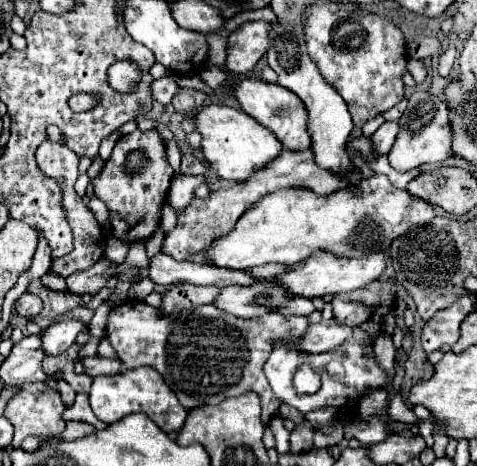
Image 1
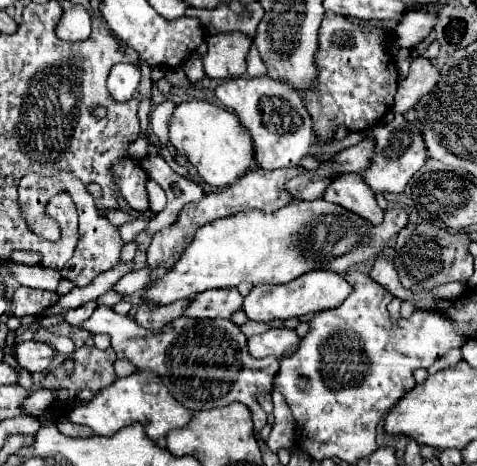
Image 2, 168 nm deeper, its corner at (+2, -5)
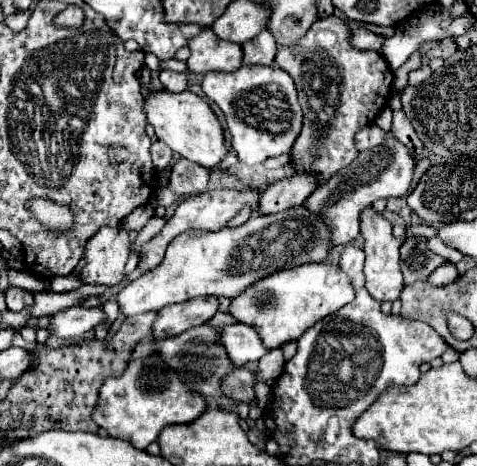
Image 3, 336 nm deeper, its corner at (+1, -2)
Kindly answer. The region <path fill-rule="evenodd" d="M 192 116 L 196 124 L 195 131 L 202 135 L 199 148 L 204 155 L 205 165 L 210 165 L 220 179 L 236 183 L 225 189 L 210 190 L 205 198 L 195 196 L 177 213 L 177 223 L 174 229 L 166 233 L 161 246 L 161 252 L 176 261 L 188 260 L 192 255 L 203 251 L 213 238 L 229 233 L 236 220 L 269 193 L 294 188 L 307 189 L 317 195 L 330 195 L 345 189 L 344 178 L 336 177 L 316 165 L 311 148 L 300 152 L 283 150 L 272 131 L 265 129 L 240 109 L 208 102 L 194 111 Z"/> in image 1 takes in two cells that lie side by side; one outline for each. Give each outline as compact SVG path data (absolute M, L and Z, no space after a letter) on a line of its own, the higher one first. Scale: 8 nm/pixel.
M206 103L201 109L192 113L195 131L202 135L200 152L204 155L205 165L210 165L220 179L241 183L246 181L259 166L269 163L283 151L280 141L272 131L265 129L256 119L240 109L233 109L224 104Z
M311 148L300 152L283 150L276 159L253 171L246 181L235 183L232 187L225 189L210 190L208 197L195 196L189 200L187 206L177 213L177 223L174 229L166 233L161 252L173 257L176 261L188 260L192 255L203 251L213 238L229 233L236 220L240 219L248 208L255 205L261 197L274 191L294 188L307 189L307 191L312 191L317 195L330 195L330 193L345 189L345 186L344 178L336 177L336 175L332 175L332 173L326 172L326 169L321 169L316 165L313 161Z

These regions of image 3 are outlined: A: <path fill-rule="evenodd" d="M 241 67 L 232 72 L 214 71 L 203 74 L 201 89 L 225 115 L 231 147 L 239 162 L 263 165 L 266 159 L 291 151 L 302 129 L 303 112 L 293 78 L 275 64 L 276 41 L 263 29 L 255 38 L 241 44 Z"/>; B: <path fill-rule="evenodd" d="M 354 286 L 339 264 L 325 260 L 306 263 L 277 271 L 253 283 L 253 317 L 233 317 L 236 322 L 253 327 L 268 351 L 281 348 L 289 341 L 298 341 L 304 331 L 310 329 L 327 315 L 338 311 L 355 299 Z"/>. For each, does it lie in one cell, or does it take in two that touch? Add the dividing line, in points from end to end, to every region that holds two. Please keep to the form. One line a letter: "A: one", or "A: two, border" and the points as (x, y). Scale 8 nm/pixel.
A: two, border (242, 64), (258, 64), (274, 64)
B: one

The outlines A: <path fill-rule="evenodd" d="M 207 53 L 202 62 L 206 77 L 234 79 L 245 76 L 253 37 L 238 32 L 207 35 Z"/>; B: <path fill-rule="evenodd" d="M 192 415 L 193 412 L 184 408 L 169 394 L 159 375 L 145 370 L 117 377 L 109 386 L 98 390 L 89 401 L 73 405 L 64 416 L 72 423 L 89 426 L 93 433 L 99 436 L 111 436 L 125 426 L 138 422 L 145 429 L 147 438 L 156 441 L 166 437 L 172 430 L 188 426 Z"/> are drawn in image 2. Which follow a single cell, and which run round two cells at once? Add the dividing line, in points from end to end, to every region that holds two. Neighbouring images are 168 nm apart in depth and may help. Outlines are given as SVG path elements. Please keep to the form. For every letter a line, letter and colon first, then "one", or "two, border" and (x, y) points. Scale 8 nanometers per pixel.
A: one
B: one

